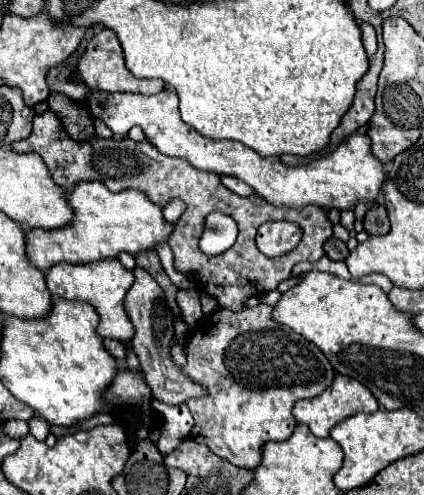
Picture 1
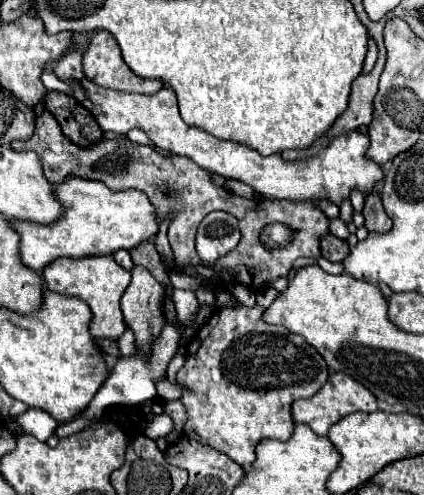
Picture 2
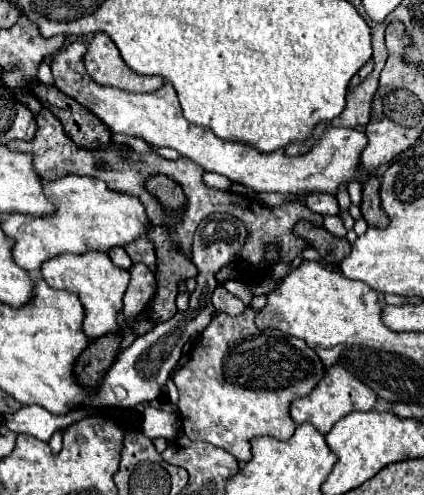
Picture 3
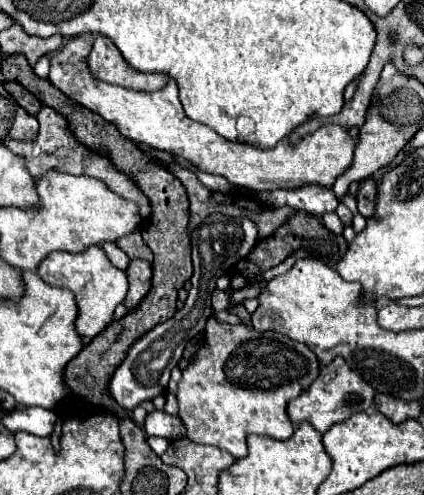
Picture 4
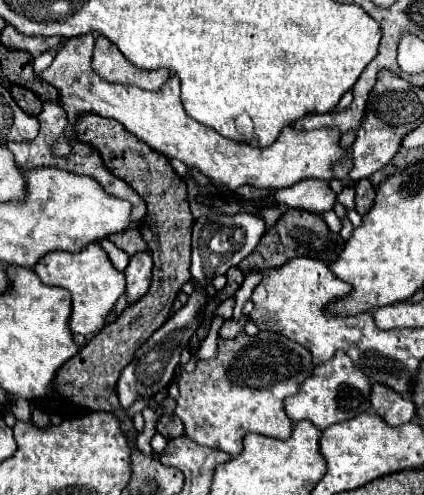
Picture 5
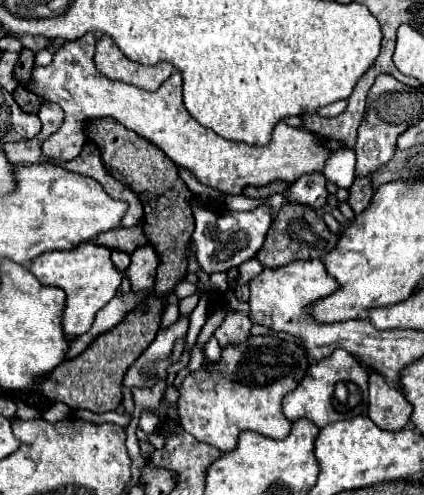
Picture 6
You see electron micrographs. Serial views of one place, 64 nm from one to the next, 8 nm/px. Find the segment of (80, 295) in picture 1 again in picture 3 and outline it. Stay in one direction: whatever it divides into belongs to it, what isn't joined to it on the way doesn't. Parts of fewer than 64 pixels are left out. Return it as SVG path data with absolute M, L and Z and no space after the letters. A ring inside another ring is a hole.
M86 252L80 256L60 254L60 256L54 256L52 260L46 260L44 266L40 268L40 272L48 286L78 294L78 298L84 306L82 330L90 340L100 338L118 328L116 314L122 310L122 298L128 288L130 274L128 274L128 270L114 266L106 252Z

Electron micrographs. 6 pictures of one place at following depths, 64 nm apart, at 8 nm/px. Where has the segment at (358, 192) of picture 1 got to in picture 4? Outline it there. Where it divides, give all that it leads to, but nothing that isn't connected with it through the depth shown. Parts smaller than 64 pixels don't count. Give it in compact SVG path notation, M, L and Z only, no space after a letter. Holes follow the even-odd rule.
M92 34L76 36L58 52L54 52L50 60L48 80L70 100L76 100L76 104L100 114L108 122L114 122L118 130L134 142L148 144L156 150L170 152L174 156L182 156L202 172L224 176L230 184L252 188L256 192L276 188L298 188L304 184L320 184L330 188L334 180L352 164L356 140L348 136L346 128L340 128L336 124L326 124L314 134L300 138L296 144L292 144L286 136L274 148L262 150L248 144L230 142L220 134L212 132L212 128L186 118L174 80L168 80L164 88L150 94L142 90L126 90L120 86L106 84L94 78L88 70L88 54L92 50L92 40Z

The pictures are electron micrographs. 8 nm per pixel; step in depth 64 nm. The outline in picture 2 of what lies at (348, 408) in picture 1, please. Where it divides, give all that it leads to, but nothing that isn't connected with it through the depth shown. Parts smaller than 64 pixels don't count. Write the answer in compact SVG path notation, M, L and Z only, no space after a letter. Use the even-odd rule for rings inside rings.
M332 372L328 382L312 396L306 400L294 400L292 404L292 416L296 424L308 424L318 436L326 436L330 426L334 426L338 420L342 420L344 416L352 414L352 412L374 412L378 410L376 406L376 396L364 388L360 382L356 382L352 376L344 374L344 372Z

